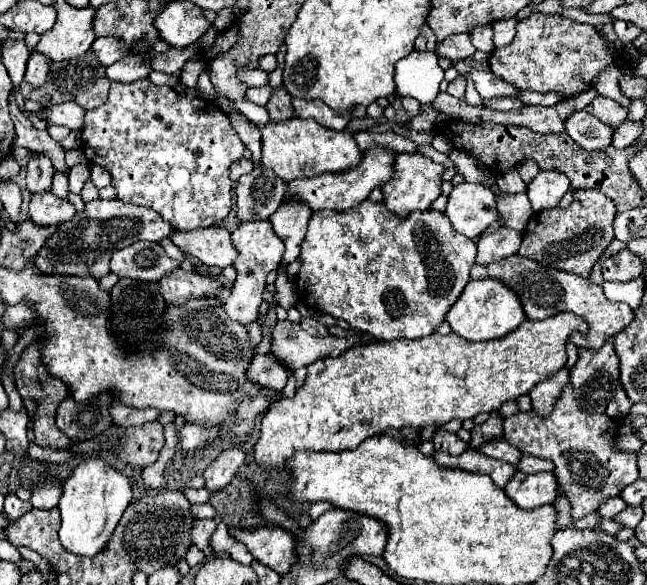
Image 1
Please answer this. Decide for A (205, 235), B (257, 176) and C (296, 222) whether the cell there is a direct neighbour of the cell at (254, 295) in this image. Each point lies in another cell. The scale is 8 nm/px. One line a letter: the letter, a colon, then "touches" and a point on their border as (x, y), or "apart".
A: touches (235, 248)
B: touches (254, 220)
C: touches (278, 237)

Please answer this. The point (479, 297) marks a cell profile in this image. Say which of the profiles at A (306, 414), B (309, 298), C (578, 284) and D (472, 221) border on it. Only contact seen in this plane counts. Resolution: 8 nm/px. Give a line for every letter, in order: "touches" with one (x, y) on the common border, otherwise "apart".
A: touches (489, 339)
B: touches (456, 299)
C: touches (506, 287)
D: apart

